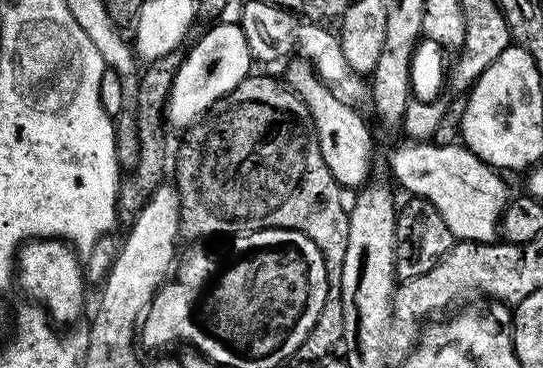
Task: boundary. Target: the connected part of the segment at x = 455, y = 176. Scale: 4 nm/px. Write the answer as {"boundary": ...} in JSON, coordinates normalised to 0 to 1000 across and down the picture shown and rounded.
{"boundary":[[[751,380],[727,402],[718,451],[735,500],[764,535],[790,543],[818,590],[820,609],[842,655],[899,658],[917,636],[923,582],[936,524],[908,454],[845,389],[816,391],[788,380]]]}

